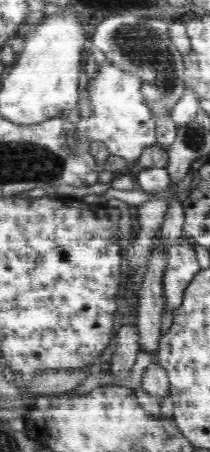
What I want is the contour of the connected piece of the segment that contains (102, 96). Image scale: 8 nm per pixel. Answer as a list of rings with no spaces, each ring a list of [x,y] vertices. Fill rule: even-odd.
[[[105,62],[95,73],[95,78],[90,82],[87,80],[87,83],[89,110],[93,108],[93,114],[79,122],[81,138],[88,142],[104,142],[110,154],[125,158],[130,168],[135,167],[140,163],[141,152],[157,142],[157,123],[148,106],[149,99],[144,96],[148,86],[139,75],[121,70],[111,62]]]

